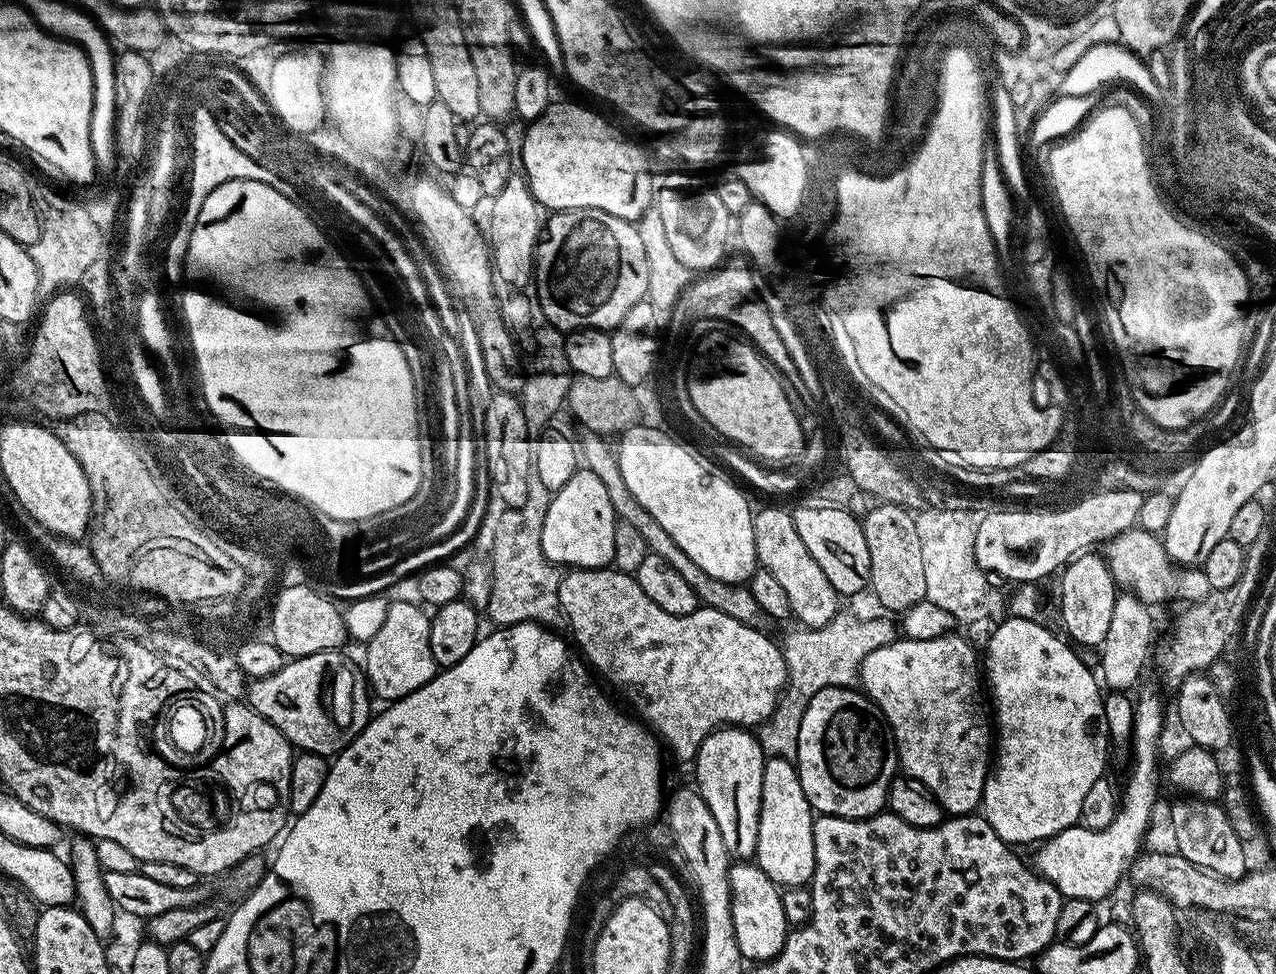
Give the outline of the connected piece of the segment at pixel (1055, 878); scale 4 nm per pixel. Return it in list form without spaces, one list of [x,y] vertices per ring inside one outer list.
[[[1148,688],[1135,701],[1134,730],[1130,741],[1132,769],[1124,784],[1124,797],[1116,817],[1105,828],[1080,828],[1073,826],[1051,836],[1035,849],[1035,871],[1051,882],[1067,899],[1088,899],[1100,902],[1116,888],[1120,879],[1125,879],[1132,861],[1142,851],[1151,807],[1158,799],[1156,793],[1156,751],[1160,748],[1160,731],[1164,728],[1164,704],[1154,689]]]

